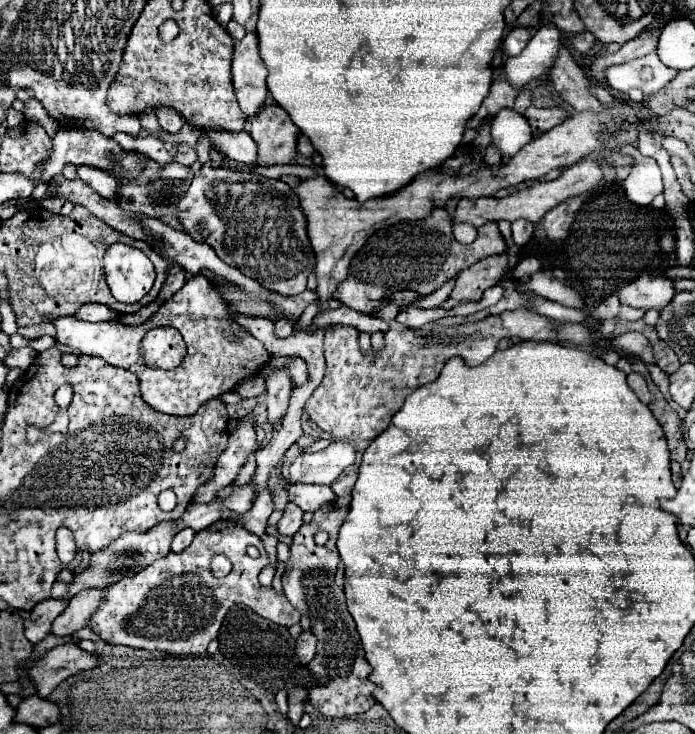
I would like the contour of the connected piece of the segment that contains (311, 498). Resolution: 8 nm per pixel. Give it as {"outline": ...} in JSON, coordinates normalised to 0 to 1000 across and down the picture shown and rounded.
{"outline":[[[420,659],[414,662],[417,684],[429,687],[435,695],[455,698],[466,687],[478,687],[483,681],[483,673],[475,662],[455,662],[455,659]]]}

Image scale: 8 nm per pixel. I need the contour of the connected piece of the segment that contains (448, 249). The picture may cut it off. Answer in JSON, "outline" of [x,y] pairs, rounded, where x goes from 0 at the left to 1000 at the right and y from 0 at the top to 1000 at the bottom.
{"outline":[[[630,283],[622,294],[610,300],[576,302],[570,308],[550,311],[547,316],[532,322],[532,327],[509,349],[504,360],[504,379],[486,390],[481,406],[506,422],[538,428],[550,417],[553,406],[567,395],[590,392],[613,403],[691,351],[722,346],[725,341],[728,330],[717,313],[717,302],[699,302],[696,308],[691,308],[685,327],[668,335],[650,319],[645,289],[639,283]]]}

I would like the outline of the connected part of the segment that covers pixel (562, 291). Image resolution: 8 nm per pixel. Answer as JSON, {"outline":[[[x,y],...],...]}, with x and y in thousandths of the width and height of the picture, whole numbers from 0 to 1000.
{"outline":[[[780,368],[780,371],[771,371],[765,373],[765,381],[763,387],[751,387],[745,392],[748,398],[768,398],[780,406],[788,406],[788,409],[797,409],[797,411],[806,411],[812,417],[826,417],[826,420],[837,420],[837,406],[829,395],[806,387],[788,368]]]}

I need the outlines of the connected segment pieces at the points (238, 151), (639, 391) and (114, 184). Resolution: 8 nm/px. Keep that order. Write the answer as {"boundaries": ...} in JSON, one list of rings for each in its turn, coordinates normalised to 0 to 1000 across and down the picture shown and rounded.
{"boundaries":[[[[296,177],[302,191],[334,218],[348,223],[368,221],[368,193],[357,185],[357,180],[319,180],[319,177]]],[[[906,507],[906,510],[904,510],[904,526],[915,534],[915,540],[918,540],[927,550],[935,548],[935,534],[932,534],[932,526],[929,526],[929,518],[924,515],[924,510]]],[[[112,229],[112,243],[121,245],[129,256],[135,256],[135,262],[141,262],[147,270],[164,272],[170,267],[173,259],[173,245],[167,240],[161,240],[158,234],[144,234],[141,229]]]]}

